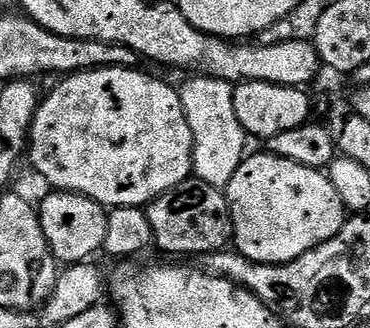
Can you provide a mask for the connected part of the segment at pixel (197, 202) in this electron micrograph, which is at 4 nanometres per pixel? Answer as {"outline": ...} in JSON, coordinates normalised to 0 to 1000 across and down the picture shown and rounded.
{"outline":[[[514,540],[478,570],[465,570],[397,631],[422,762],[468,777],[457,784],[541,784],[570,777],[578,765],[611,762],[630,723],[630,665],[619,646],[619,625],[600,573],[559,564],[530,540]]]}

